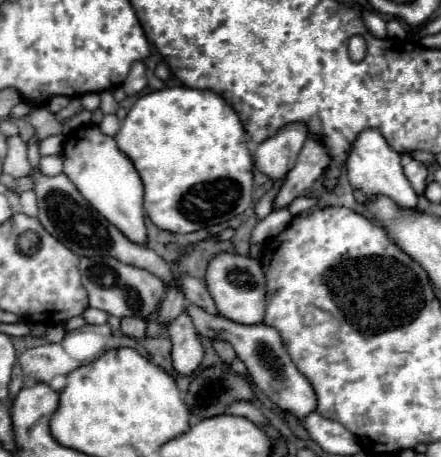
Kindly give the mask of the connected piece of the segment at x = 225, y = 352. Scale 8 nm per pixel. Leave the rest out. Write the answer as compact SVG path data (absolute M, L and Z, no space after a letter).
M211 338L211 344L213 344L215 352L219 354L219 358L221 358L225 364L231 364L231 360L235 358L235 352L233 352L231 344L225 342L225 340L221 340L221 338Z

